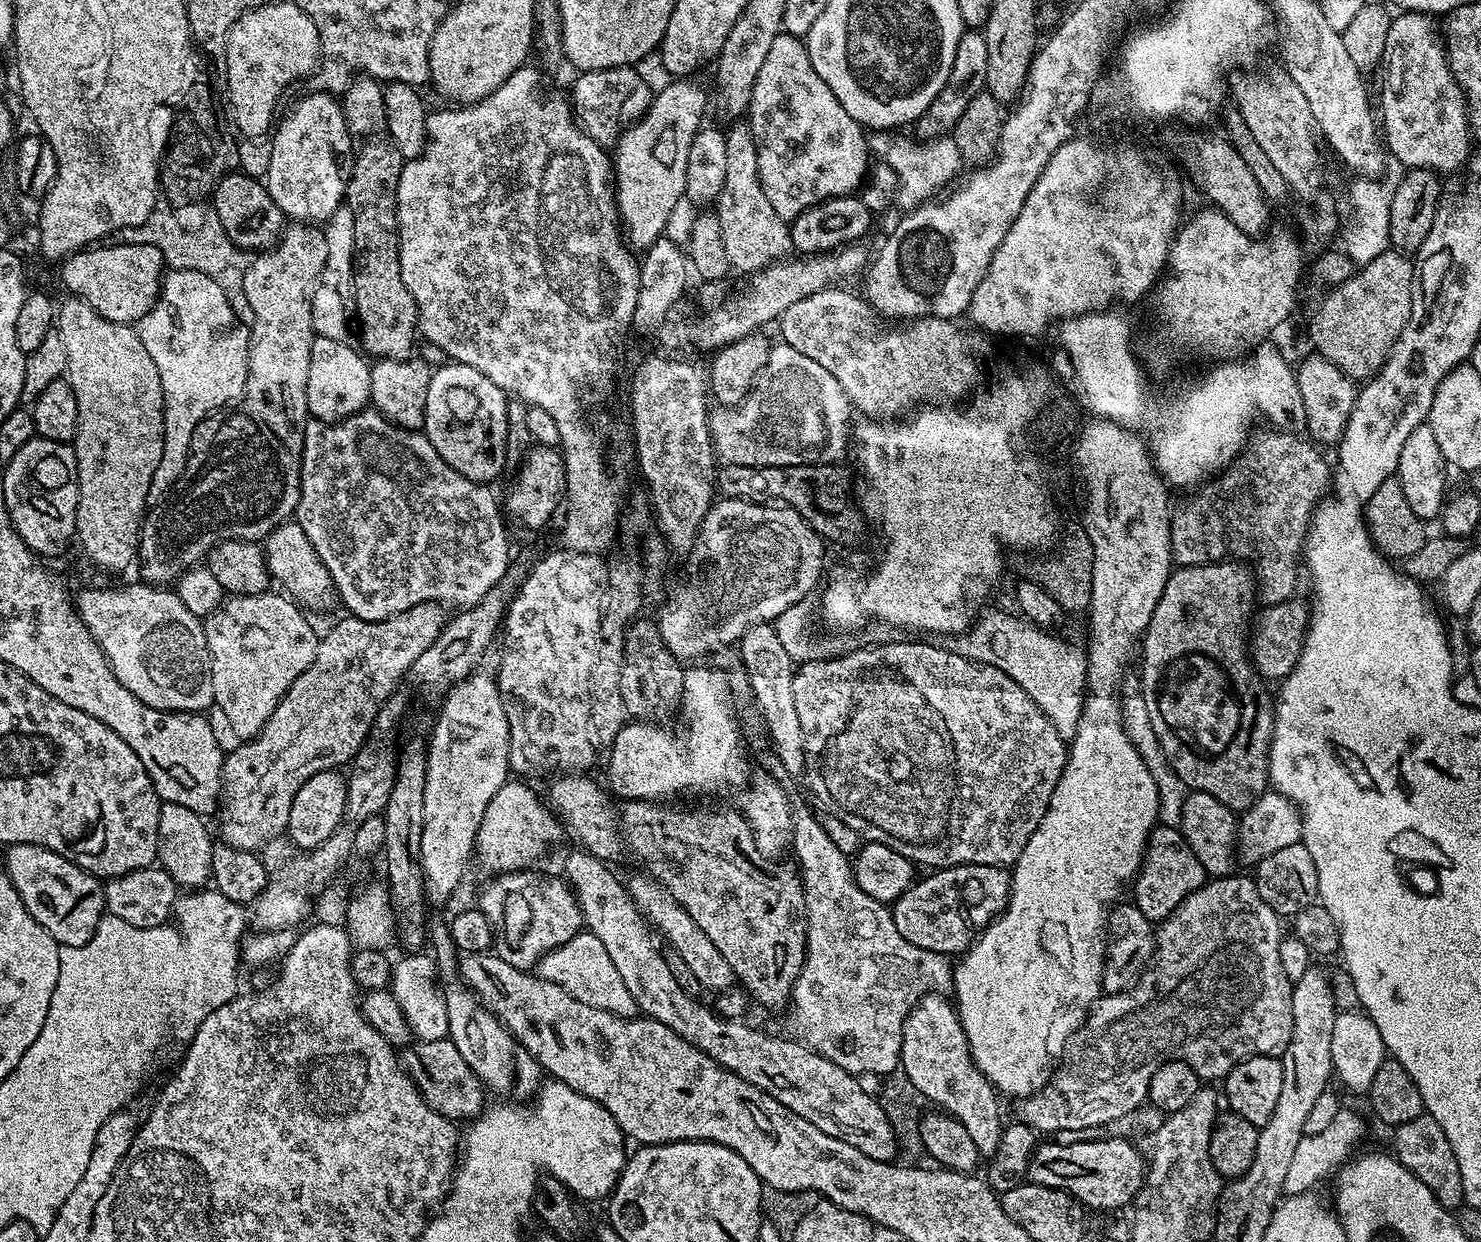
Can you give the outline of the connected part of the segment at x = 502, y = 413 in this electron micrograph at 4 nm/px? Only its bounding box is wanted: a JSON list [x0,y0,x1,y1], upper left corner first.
[423,362,509,484]

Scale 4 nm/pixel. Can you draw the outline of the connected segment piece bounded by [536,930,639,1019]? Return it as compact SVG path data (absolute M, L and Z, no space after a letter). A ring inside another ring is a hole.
M581 930L570 942L563 943L562 946L541 956L536 972L541 979L562 986L572 997L586 1006L606 1010L607 1013L628 1019L633 1019L639 1013L637 1003L631 997L630 990L626 990L626 984L622 982L621 975L615 969L606 946L602 945L602 940L597 935L587 930Z

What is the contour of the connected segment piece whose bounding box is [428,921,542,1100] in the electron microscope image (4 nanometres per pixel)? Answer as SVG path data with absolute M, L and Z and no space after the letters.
M443 921L429 925L428 942L432 955L436 962L436 969L439 981L443 984L443 993L446 1002L446 1012L448 1012L448 1039L454 1042L458 1049L458 1054L462 1055L466 1064L474 1070L474 1074L479 1078L489 1093L497 1092L500 1096L509 1096L512 1100L524 1100L527 1096L535 1097L541 1087L542 1069L540 1064L534 1059L525 1048L513 1038L507 1027L491 1011L482 1007L474 992L467 990L459 982L459 957L460 951L452 938L449 925Z

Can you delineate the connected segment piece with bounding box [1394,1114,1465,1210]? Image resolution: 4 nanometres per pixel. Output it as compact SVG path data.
M1422 1114L1405 1124L1395 1125L1396 1149L1394 1155L1438 1202L1449 1210L1456 1210L1465 1203L1464 1187L1462 1186L1462 1170L1458 1170L1458 1158L1454 1158L1454 1146L1450 1146L1450 1138L1442 1134L1438 1122L1427 1114Z

